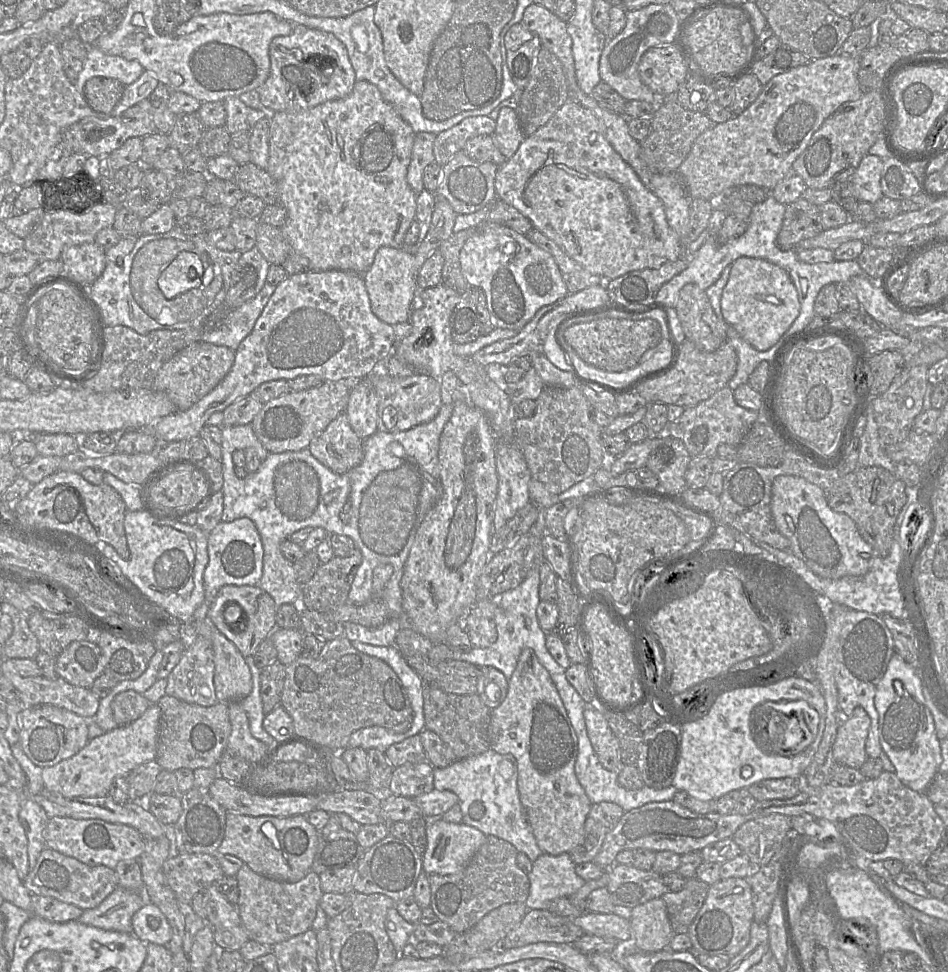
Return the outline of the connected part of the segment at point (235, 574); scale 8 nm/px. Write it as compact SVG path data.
M239 518L232 522L219 524L208 535L209 562L204 571L205 599L196 609L191 622L181 622L180 640L185 649L197 638L195 622L208 618L208 610L219 590L225 585L258 585L263 575L264 549L254 522L248 518Z

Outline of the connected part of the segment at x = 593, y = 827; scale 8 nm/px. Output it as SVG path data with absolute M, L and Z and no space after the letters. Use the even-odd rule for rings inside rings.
M613 802L592 804L584 824L583 841L569 852L573 862L581 864L593 861L606 835L617 825L624 813L622 807Z

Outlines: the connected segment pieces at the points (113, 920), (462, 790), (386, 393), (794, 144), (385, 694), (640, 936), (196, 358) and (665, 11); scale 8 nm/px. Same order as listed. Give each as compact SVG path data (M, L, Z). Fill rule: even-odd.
M117 888L99 906L84 910L78 921L107 931L133 933L132 917L146 903L145 891Z
M490 748L479 755L458 760L449 766L435 767L433 773L435 789L449 790L458 796L462 823L477 828L487 836L496 836L511 843L519 852L525 853L532 862L543 854L519 799L517 761L512 754L499 754ZM503 760L512 763L513 773L509 779L504 779L499 773L499 764ZM474 802L480 802L484 806L484 815L480 819L474 819L469 814Z
M378 370L368 379L378 395L378 431L397 433L409 430L417 425L432 420L439 412L442 401L440 380L421 372L406 377L392 377Z
M835 54L811 60L808 64L791 68L771 78L762 88L757 99L741 114L713 124L694 141L691 150L678 168L690 198L710 200L735 186L754 184L771 191L792 173L796 158L806 149L812 135L822 123L846 102L860 98L862 88L858 81L859 57Z
M345 636L325 643L317 658L302 654L286 666L281 705L289 713L294 723L294 736L313 740L341 752L353 732L358 729L381 726L394 733L404 733L413 722L413 709L406 688L394 670L379 658L368 656L352 646Z
M662 898L631 909L631 940L641 952L659 952L669 947L674 935Z
M203 341L194 342L180 350L160 368L152 390L166 394L177 411L186 411L224 379L232 368L234 359L235 351L228 347Z
M649 4L637 10L627 11L626 25L613 39L607 40L599 64L601 80L609 84L627 101L640 100L658 104L659 99L640 79L638 66L642 55L651 47L672 44L678 25L678 17L671 4Z

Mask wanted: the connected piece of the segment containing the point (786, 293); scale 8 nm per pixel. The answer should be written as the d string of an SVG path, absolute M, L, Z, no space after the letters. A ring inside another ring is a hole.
M760 258L736 259L721 297L724 320L758 351L773 347L800 314L796 287L786 270Z

